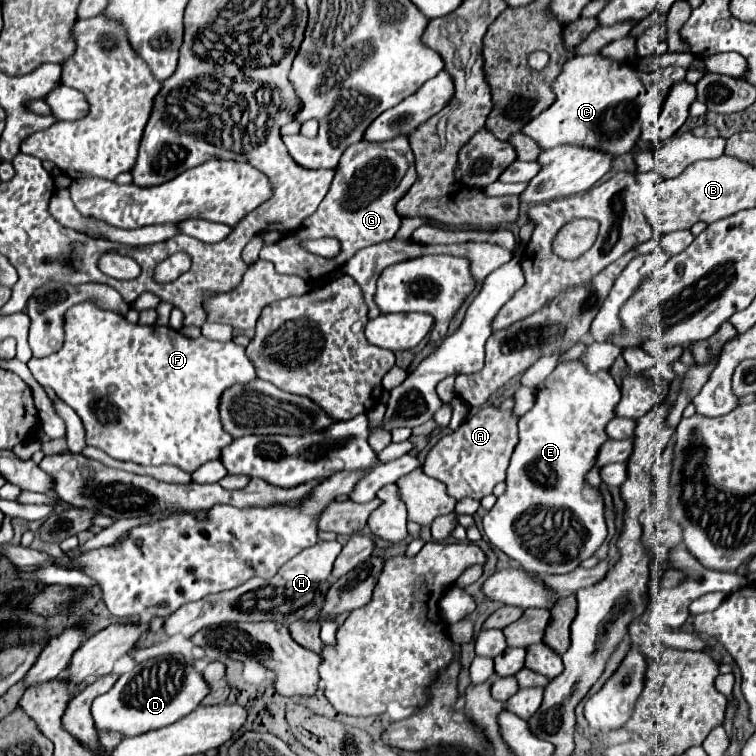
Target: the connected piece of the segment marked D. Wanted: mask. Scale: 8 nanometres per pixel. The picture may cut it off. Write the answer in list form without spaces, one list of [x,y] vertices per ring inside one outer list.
[[[167,654],[141,662],[131,672],[123,674],[109,692],[95,698],[91,712],[97,730],[113,730],[121,732],[123,736],[139,736],[149,730],[165,728],[187,716],[201,704],[207,694],[209,686],[201,672],[195,670],[193,662],[181,654]]]

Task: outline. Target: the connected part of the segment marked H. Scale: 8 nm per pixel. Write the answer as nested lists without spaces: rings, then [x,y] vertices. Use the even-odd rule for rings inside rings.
[[[317,542],[315,546],[309,546],[301,550],[295,558],[285,562],[279,572],[269,578],[251,578],[243,586],[211,594],[199,602],[189,602],[175,610],[171,618],[165,622],[165,634],[183,634],[185,638],[191,638],[197,630],[221,622],[261,622],[261,620],[273,620],[273,622],[293,622],[297,618],[303,618],[305,608],[321,606],[323,594],[327,594],[331,586],[331,570],[333,562],[341,552],[339,542]]]

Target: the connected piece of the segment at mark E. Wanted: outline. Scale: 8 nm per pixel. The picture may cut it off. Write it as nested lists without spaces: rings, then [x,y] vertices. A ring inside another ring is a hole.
[[[573,360],[573,362],[567,362],[567,364],[559,364],[543,382],[543,386],[537,388],[537,396],[535,396],[535,406],[519,418],[519,444],[511,456],[511,462],[509,462],[509,468],[507,468],[507,478],[505,478],[505,492],[497,498],[497,504],[485,514],[483,518],[483,532],[485,536],[489,538],[489,542],[499,548],[501,552],[505,552],[509,558],[517,560],[527,572],[533,572],[533,574],[567,574],[571,570],[575,570],[583,560],[587,560],[589,556],[595,554],[595,550],[605,542],[607,538],[607,526],[605,526],[605,504],[603,504],[603,496],[599,496],[595,502],[587,502],[583,496],[581,496],[581,490],[587,486],[585,482],[585,476],[587,472],[595,466],[595,458],[597,458],[597,452],[599,448],[609,440],[607,434],[605,434],[605,426],[607,422],[615,416],[615,406],[619,404],[619,398],[621,398],[621,392],[615,384],[615,380],[611,378],[609,372],[597,372],[597,374],[589,374],[585,370],[585,366],[579,362],[579,360]]]

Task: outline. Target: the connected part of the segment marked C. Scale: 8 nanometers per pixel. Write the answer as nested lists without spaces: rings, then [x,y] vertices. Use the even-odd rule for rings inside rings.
[[[585,54],[569,60],[553,82],[553,92],[557,100],[537,118],[533,118],[523,134],[533,136],[533,140],[543,148],[555,148],[561,144],[581,144],[609,154],[621,156],[629,152],[641,134],[641,126],[659,114],[667,90],[677,82],[685,80],[687,70],[681,66],[667,66],[655,72],[639,72],[631,64],[605,58],[603,54]]]

